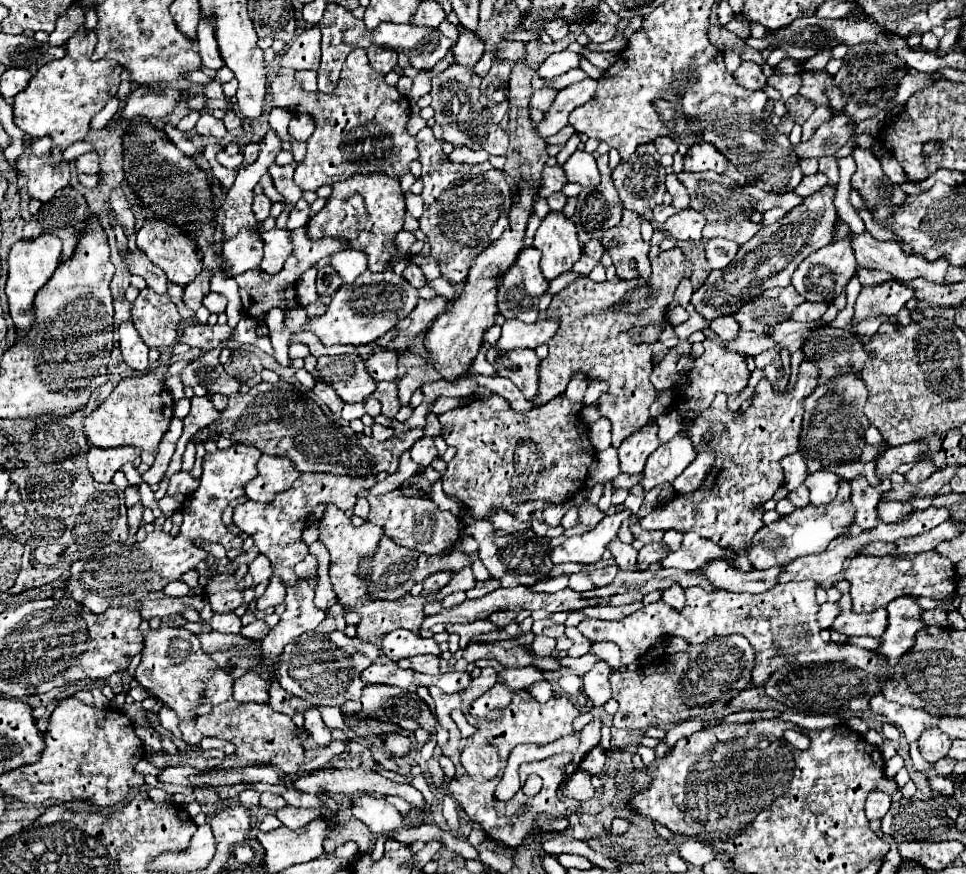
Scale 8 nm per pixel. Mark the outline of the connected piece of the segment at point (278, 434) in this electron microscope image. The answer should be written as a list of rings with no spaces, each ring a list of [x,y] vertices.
[[[283,379],[273,387],[271,383],[259,383],[247,393],[229,395],[229,403],[221,415],[209,427],[201,429],[201,433],[197,431],[193,443],[205,443],[213,437],[213,433],[227,437],[233,443],[253,445],[267,455],[287,457],[301,473],[313,471],[337,475],[391,475],[399,467],[401,453],[409,451],[413,443],[423,437],[423,429],[409,429],[405,433],[397,433],[385,443],[369,441],[367,435],[357,435],[349,425],[337,425],[335,421],[327,419],[327,415],[309,395],[299,393]]]

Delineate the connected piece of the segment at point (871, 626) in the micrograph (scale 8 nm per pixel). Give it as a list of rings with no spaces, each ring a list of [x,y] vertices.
[[[843,607],[843,613],[833,621],[831,629],[837,633],[843,633],[847,637],[851,635],[867,635],[867,637],[881,637],[887,627],[887,611],[881,607],[873,611],[871,615],[857,615],[851,611],[851,607]]]

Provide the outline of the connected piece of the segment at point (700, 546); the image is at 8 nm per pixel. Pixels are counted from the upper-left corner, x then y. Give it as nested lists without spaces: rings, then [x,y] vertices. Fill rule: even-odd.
[[[685,533],[681,549],[667,555],[661,561],[661,567],[697,571],[703,563],[713,559],[733,559],[733,551],[721,551],[721,547],[713,545],[709,539],[701,539],[697,533]]]

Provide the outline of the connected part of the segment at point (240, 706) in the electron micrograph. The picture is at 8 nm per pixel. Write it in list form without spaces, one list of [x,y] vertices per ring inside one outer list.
[[[231,697],[225,703],[215,705],[207,715],[201,715],[197,719],[197,729],[203,737],[217,737],[235,743],[237,755],[249,759],[249,765],[273,765],[293,777],[303,763],[303,743],[299,741],[297,731],[293,731],[293,721],[287,715],[275,713],[265,703],[237,703]]]

